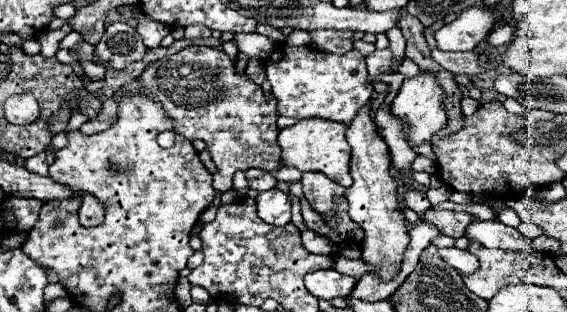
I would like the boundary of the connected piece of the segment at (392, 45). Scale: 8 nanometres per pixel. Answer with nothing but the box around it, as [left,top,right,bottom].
[387,28,405,72]

